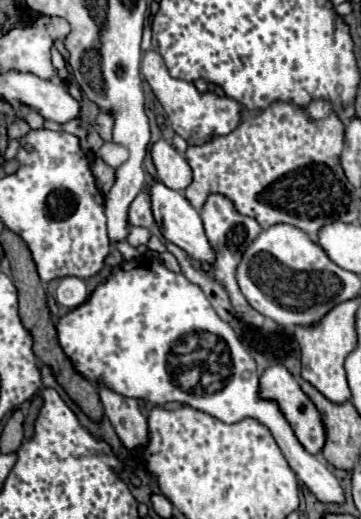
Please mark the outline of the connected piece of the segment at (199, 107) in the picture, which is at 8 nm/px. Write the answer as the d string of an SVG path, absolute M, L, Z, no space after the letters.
M154 50L144 52L144 56L142 56L142 74L144 74L146 82L150 84L154 96L162 104L162 108L164 108L170 124L172 124L172 130L176 134L180 134L188 144L200 144L200 142L216 136L216 134L224 136L240 124L242 104L238 104L236 100L232 100L228 96L220 98L212 92L198 94L198 90L192 82L172 78L168 74L168 68L166 68L162 56L158 52L154 52Z

